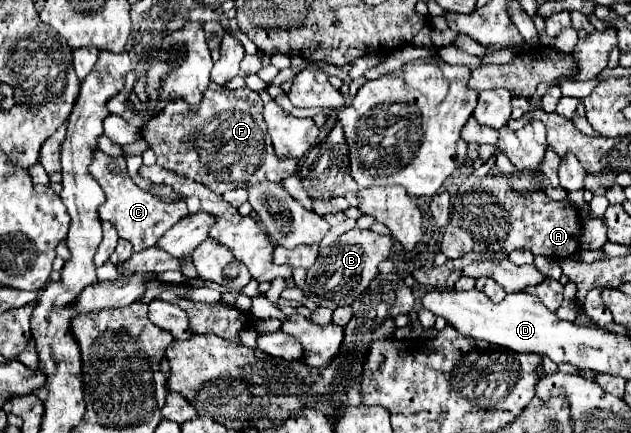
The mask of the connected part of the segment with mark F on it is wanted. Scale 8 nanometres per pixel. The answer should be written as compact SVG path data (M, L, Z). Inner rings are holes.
M209 84L203 102L197 110L187 108L183 102L169 102L167 108L151 118L143 130L141 136L149 144L149 148L157 156L157 164L179 174L185 178L193 178L207 186L215 194L223 194L227 190L227 184L219 178L255 178L255 184L269 180L269 182L281 182L283 178L291 176L297 170L297 160L275 160L275 150L271 148L271 140L267 136L267 124L261 116L263 102L257 92L249 88L219 88L217 84Z

